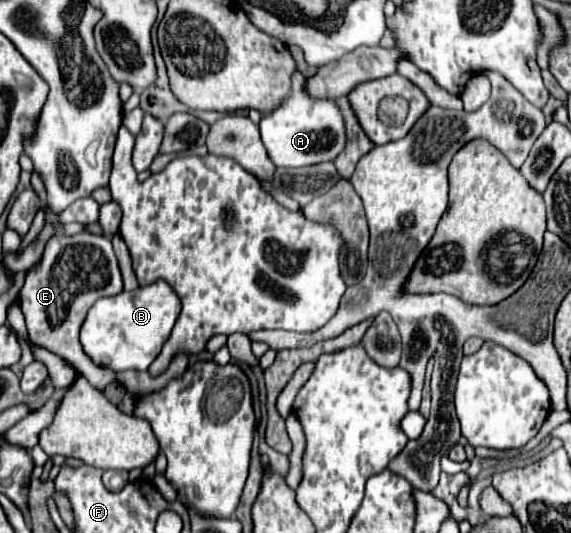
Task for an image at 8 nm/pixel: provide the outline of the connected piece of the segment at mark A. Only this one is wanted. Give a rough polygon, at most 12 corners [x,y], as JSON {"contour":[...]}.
{"contour":[[304,92],[260,120],[274,166],[332,162],[346,146],[334,100]]}

